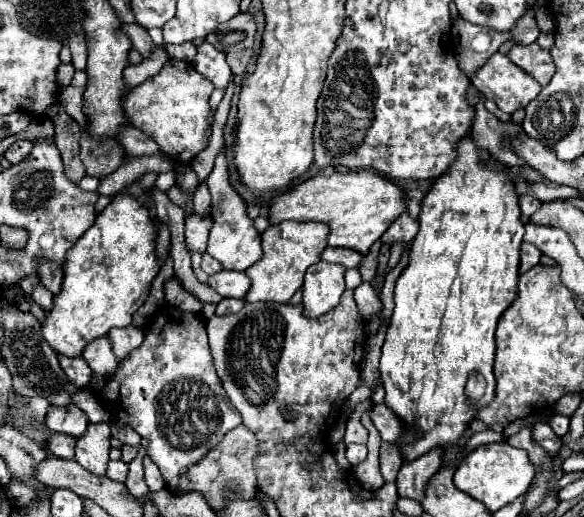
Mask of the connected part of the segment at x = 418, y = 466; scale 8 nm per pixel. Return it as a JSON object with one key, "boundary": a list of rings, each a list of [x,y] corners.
{"boundary":[[[433,449],[433,451],[425,453],[425,457],[419,457],[417,461],[403,465],[399,475],[397,475],[397,481],[395,481],[399,497],[423,501],[429,479],[441,467],[441,455],[443,455],[441,449]]]}

